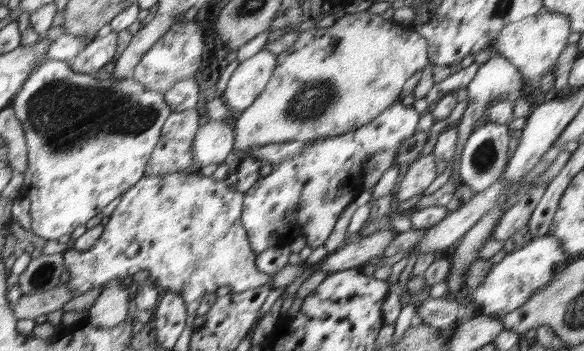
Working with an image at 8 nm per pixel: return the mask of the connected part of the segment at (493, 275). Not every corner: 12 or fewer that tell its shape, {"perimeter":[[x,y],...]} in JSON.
{"perimeter":[[551,234],[507,253],[476,291],[477,312],[519,309],[565,270]]}

